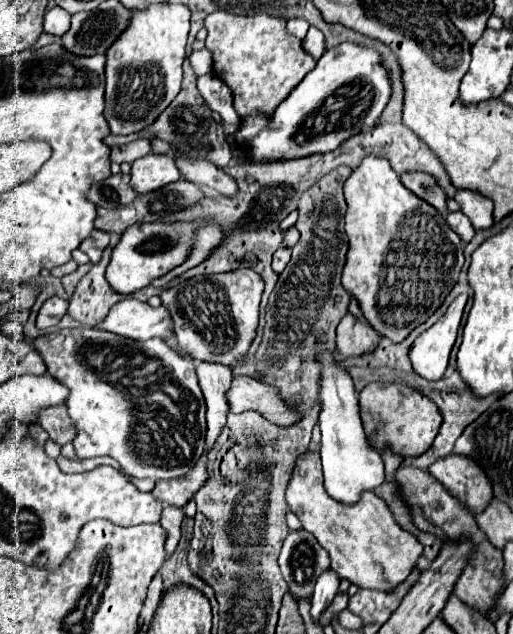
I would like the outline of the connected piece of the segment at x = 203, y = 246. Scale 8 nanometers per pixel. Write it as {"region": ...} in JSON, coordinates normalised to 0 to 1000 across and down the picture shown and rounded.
{"region":[[[425,353],[405,356],[405,360],[394,360],[394,366],[386,366],[386,385],[382,385],[378,397],[366,404],[366,410],[363,410],[355,420],[343,423],[347,435],[359,432],[363,426],[386,420],[390,413],[398,413],[398,410],[413,401],[413,394],[429,391],[429,385],[433,385],[437,375],[441,375],[441,372],[437,372],[437,366],[433,366],[433,360],[429,360]]]}

